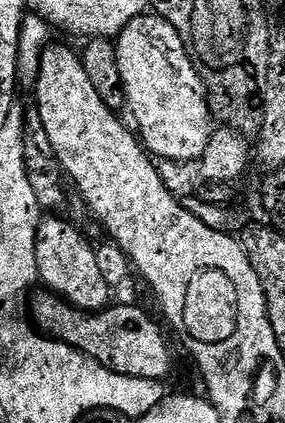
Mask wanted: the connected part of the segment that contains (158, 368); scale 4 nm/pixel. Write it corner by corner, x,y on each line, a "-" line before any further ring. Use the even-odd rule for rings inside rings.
42,291
36,294
31,304
31,312
35,315
33,324
38,331
84,352
101,366
122,376
146,380
168,379
167,375
171,372
171,344
163,333
164,325
159,325
145,309
135,304
116,303
101,312
83,312
54,292

